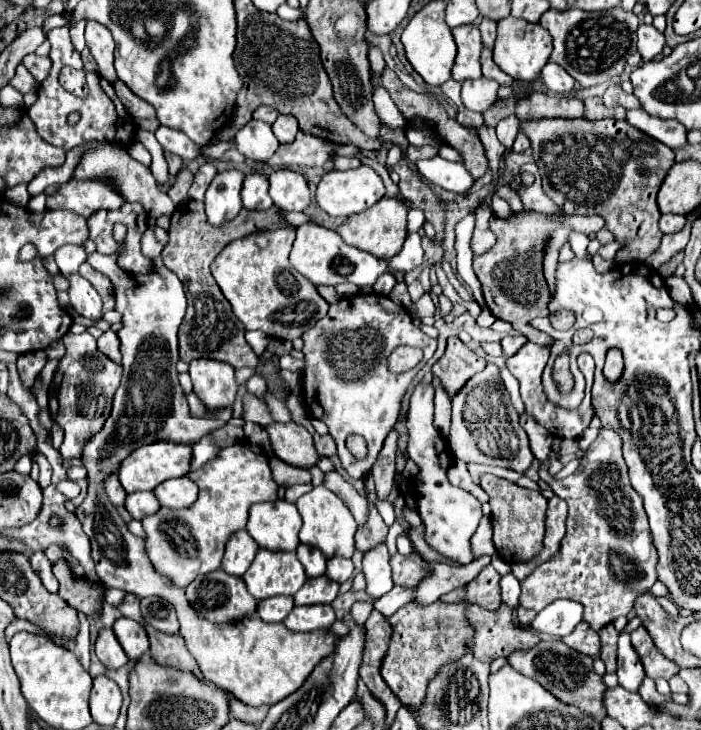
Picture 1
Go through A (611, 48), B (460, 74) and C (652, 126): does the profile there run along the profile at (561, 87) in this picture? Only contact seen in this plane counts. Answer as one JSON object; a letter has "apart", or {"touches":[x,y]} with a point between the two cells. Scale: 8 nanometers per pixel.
{"A":{"touches":[563,68]},"B":"apart","C":"apart"}

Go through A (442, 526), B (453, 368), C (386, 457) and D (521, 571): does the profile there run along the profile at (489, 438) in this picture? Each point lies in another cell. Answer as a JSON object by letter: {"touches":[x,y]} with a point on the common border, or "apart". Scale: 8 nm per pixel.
{"A":{"touches":[449,448]},"B":{"touches":[470,378]},"C":"apart","D":"apart"}

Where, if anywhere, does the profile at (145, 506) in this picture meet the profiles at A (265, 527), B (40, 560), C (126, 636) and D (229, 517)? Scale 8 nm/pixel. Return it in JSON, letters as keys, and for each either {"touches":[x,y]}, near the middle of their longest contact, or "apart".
{"A":"apart","B":"apart","C":"apart","D":{"touches":[150,514]}}

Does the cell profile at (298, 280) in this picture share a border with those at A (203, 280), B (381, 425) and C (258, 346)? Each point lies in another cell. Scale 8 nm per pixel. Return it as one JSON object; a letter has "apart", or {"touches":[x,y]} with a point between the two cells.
{"A":{"touches":[218,285]},"B":{"touches":[317,322]},"C":{"touches":[260,331]}}

